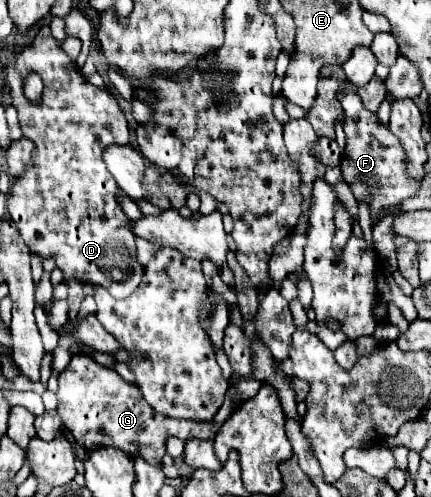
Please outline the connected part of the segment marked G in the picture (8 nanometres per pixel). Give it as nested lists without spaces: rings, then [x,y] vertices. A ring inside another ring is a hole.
[[[75,355],[67,369],[61,371],[57,399],[57,411],[63,419],[63,425],[69,429],[77,445],[85,449],[115,445],[129,455],[135,455],[139,451],[153,465],[161,465],[167,437],[175,435],[187,441],[193,437],[215,437],[217,433],[217,427],[213,427],[211,421],[197,423],[155,413],[155,409],[151,409],[147,401],[143,401],[137,385],[127,383],[115,369],[107,369],[87,355]]]

